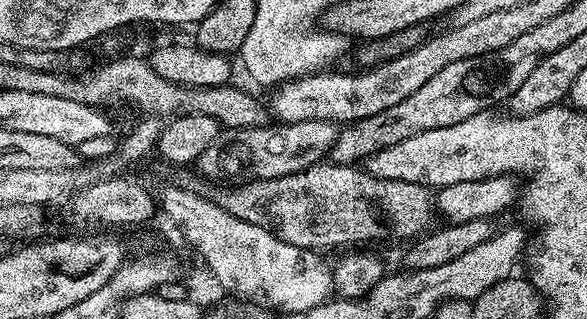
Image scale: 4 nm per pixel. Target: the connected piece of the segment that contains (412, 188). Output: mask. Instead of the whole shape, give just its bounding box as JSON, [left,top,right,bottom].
[211,163,438,251]

